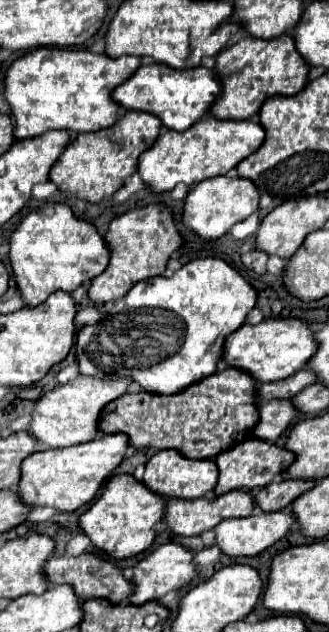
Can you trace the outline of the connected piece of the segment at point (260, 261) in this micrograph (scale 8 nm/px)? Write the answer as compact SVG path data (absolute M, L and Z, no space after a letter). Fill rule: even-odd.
M251 249L245 255L241 255L243 265L249 267L249 269L253 269L259 275L263 275L267 271L267 267L265 267L267 265L267 259L269 259L269 255L265 255L263 251L257 251L257 249Z

